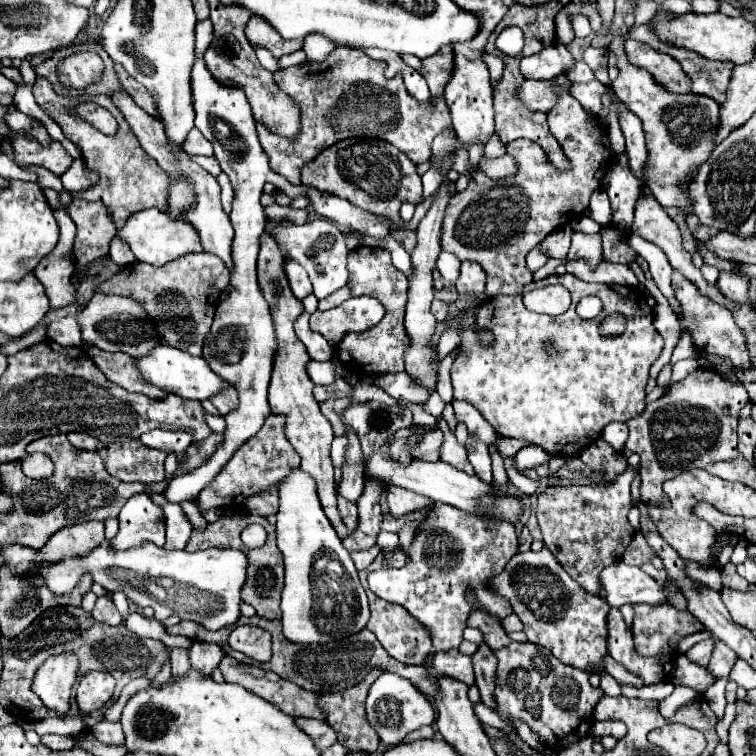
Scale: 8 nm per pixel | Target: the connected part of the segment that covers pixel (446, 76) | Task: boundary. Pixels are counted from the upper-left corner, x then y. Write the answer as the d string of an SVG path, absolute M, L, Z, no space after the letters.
M444 47L434 57L426 59L426 67L424 67L424 61L422 61L420 73L428 81L430 93L434 97L442 97L442 91L444 91L446 83L450 81L450 75L454 73L452 67L454 67L454 49L450 49L450 47Z

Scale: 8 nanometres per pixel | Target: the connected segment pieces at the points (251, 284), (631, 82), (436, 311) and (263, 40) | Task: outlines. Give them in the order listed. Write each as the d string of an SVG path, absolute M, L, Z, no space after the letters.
M196 57L192 67L192 101L196 111L196 127L202 131L202 135L212 141L214 145L214 157L218 159L222 171L230 177L234 187L234 205L232 205L232 225L234 225L234 241L232 241L232 267L230 267L230 299L218 307L210 335L204 343L204 359L210 363L210 369L232 383L238 391L240 405L238 409L230 411L230 415L224 415L226 419L226 431L224 439L214 451L214 455L196 467L190 473L174 477L168 487L162 491L166 501L170 503L182 503L182 501L194 501L198 497L198 491L206 487L220 469L230 461L230 455L246 443L264 423L264 419L270 415L268 407L268 381L272 371L272 359L276 353L276 335L274 325L270 317L270 309L266 299L260 293L258 281L256 281L256 257L258 257L258 237L264 231L266 215L264 207L260 205L260 195L264 183L276 183L280 181L280 175L270 169L268 157L264 149L260 147L252 109L248 105L248 99L242 89L226 87L218 83L206 67L204 57Z
M614 39L608 49L618 55L620 69L620 75L611 83L611 87L616 97L622 99L622 103L626 103L644 125L648 147L644 185L648 193L666 209L694 213L694 201L690 199L688 185L696 175L696 169L706 163L710 151L716 147L714 135L718 135L718 123L722 123L720 103L706 95L674 95L672 91L666 91L666 87L654 83L654 77L648 71L638 69L626 61L622 39Z
M434 299L434 303L432 303L432 315L434 315L436 321L438 323L443 323L448 318L448 304L444 301L438 301L438 299Z
M252 17L248 21L246 35L248 35L248 41L254 47L268 49L276 59L280 59L286 53L294 53L294 51L298 51L302 47L302 43L298 39L292 39L292 41L282 39L278 35L278 31L274 31L264 19L258 19L258 17Z

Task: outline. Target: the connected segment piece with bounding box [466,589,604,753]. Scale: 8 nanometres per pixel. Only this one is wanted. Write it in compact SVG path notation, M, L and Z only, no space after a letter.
M468 589L466 597L474 605L474 611L470 613L466 625L480 629L484 635L484 643L498 657L496 689L494 689L498 717L504 719L510 727L514 725L514 719L522 719L526 725L532 727L538 739L542 739L542 745L552 749L554 753L586 737L592 727L592 711L598 699L604 695L604 691L588 683L590 675L586 671L564 665L546 647L538 647L536 643L530 641L526 643L512 641L508 633L502 631L502 621L494 619L494 615L486 615L486 611L482 611L476 605L474 591Z

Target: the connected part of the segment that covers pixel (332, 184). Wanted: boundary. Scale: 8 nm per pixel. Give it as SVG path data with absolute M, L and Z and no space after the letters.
M352 137L324 149L316 159L306 163L301 170L301 182L322 193L348 199L350 203L400 223L398 209L402 203L418 205L422 201L422 181L416 165L410 163L406 153L398 151L392 143L370 137Z

